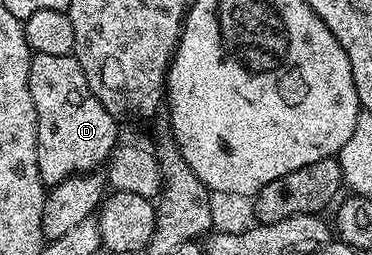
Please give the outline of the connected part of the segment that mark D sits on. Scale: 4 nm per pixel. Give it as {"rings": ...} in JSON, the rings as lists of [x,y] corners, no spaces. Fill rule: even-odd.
{"rings":[[[36,53],[29,60],[29,88],[37,118],[37,156],[41,180],[47,185],[61,183],[73,175],[96,171],[118,146],[118,120],[91,93],[87,77],[72,54]]]}

